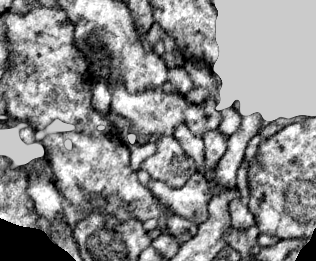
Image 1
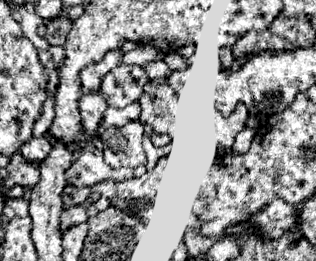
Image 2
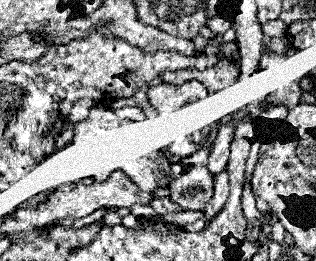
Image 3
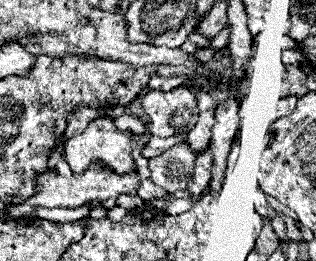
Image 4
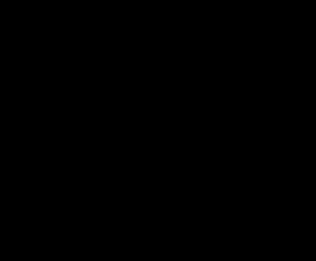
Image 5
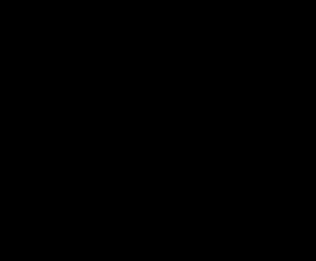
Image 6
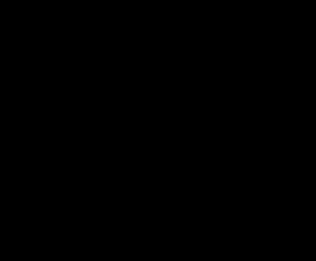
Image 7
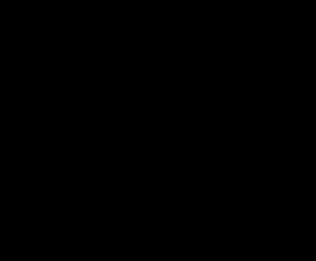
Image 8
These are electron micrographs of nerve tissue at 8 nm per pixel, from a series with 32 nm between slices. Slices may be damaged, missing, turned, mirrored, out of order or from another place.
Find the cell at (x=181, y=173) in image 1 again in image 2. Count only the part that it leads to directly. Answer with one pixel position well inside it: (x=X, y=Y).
(x=125, y=146)

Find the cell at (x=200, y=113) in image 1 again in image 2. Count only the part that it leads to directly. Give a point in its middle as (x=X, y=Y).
(x=124, y=84)

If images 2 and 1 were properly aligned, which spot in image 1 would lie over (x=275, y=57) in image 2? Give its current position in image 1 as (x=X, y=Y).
(x=116, y=7)

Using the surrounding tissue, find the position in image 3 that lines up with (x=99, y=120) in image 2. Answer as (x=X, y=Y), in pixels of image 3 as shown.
(x=215, y=150)

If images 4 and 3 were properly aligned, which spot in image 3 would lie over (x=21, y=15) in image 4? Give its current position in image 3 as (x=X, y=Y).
(x=29, y=13)

